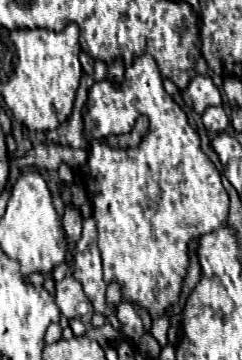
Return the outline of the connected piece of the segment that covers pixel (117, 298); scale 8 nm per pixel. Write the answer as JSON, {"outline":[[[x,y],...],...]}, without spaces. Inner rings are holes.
{"outline":[[[115,282],[109,283],[106,290],[106,297],[108,303],[117,306],[123,300],[121,287]]]}

